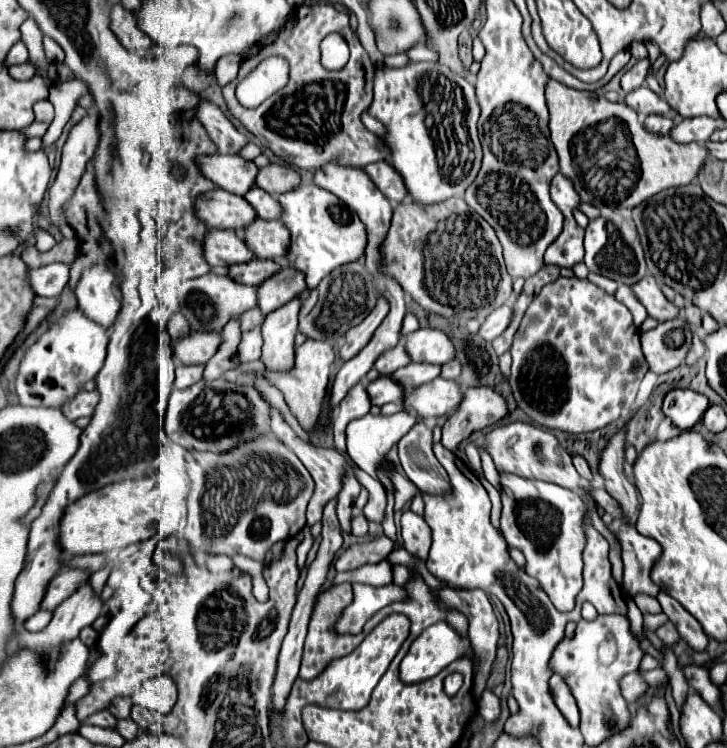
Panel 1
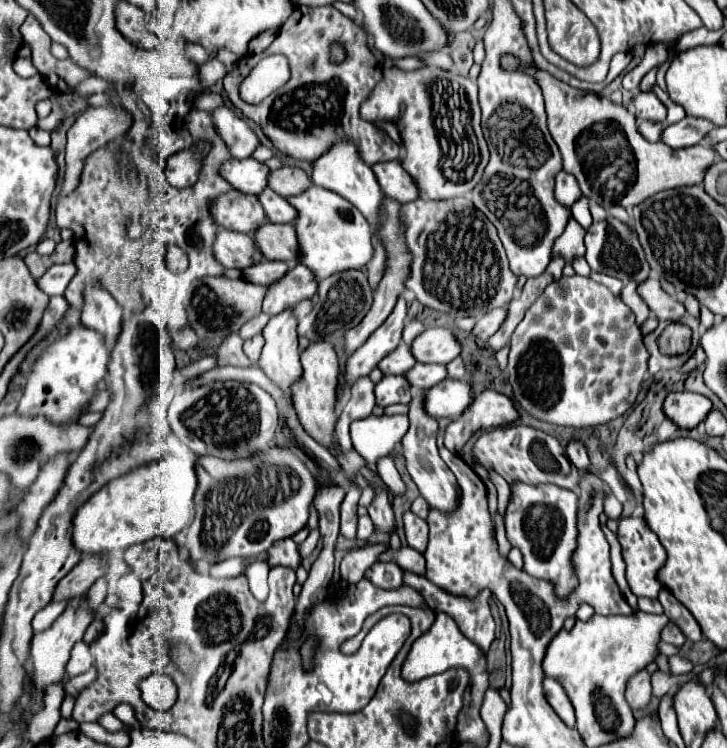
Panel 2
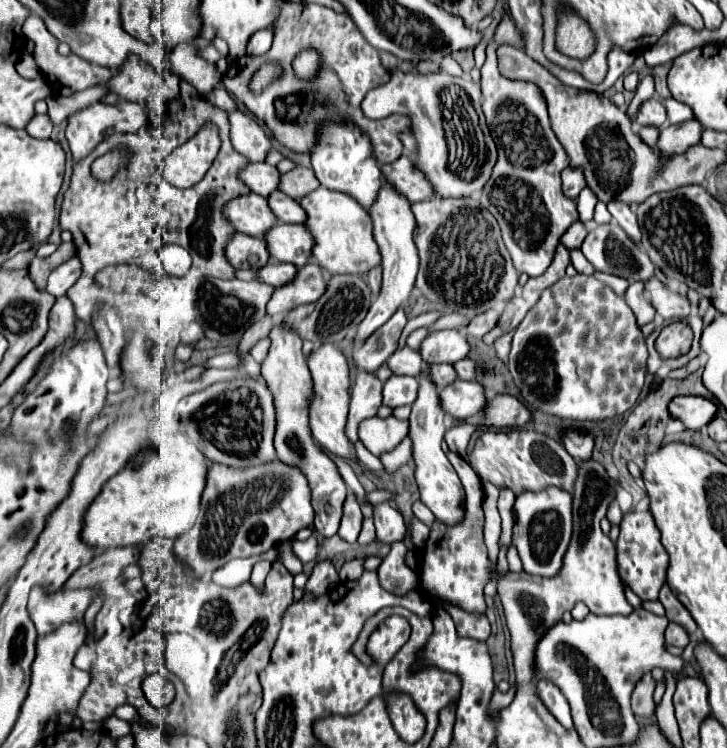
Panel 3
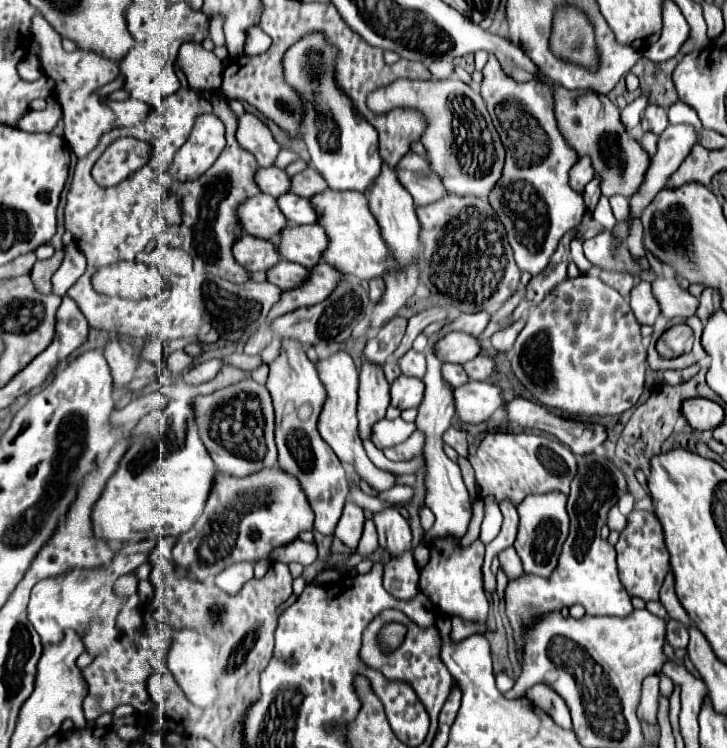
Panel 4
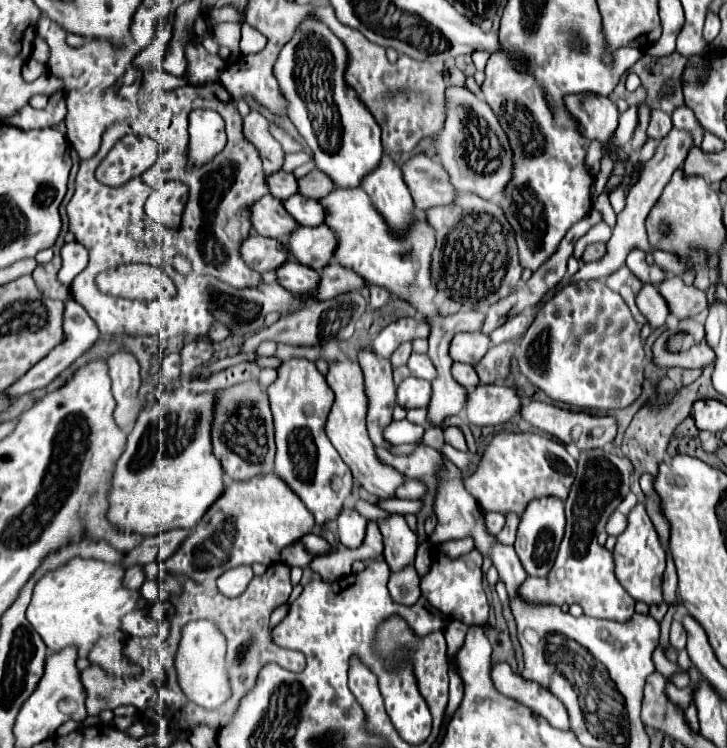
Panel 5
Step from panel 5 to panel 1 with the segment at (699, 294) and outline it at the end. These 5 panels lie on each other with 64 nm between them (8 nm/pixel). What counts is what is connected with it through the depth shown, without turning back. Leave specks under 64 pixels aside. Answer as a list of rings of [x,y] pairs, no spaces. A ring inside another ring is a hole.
[[[644,276],[644,280],[640,280],[640,284],[632,286],[634,294],[638,296],[638,300],[646,306],[648,314],[652,318],[656,318],[658,322],[676,318],[680,314],[680,308],[676,308],[660,290],[658,282],[652,276]]]

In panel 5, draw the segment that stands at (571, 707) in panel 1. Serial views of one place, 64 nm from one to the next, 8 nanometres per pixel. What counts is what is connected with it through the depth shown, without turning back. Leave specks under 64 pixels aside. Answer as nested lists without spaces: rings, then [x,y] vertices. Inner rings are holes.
[[[498,662],[490,670],[490,678],[498,692],[504,696],[528,706],[536,714],[544,716],[554,728],[570,730],[568,714],[564,704],[546,688],[536,684],[534,680],[524,680],[522,674],[514,672],[508,662]]]

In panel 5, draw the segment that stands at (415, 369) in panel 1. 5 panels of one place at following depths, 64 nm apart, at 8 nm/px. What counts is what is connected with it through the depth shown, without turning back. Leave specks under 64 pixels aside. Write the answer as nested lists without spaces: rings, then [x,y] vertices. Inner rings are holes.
[[[456,362],[454,366],[452,366],[452,376],[462,384],[462,386],[466,386],[468,390],[474,386],[478,386],[480,384],[480,380],[476,378],[476,368],[472,366],[472,364],[464,364],[464,362]]]

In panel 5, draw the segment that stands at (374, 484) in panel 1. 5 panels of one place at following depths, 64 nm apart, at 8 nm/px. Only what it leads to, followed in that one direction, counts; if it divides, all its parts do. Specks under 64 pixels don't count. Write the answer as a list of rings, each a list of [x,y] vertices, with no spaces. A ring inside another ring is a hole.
[[[392,514],[386,520],[378,520],[380,532],[384,536],[384,560],[390,566],[390,572],[400,572],[414,564],[416,558],[416,534],[408,528],[404,516]]]

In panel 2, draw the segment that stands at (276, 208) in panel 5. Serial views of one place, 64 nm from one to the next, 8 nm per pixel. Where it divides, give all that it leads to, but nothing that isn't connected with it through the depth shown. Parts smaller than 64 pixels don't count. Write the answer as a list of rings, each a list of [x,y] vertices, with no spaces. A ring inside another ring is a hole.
[[[228,192],[220,196],[216,204],[212,204],[212,214],[220,226],[248,236],[254,236],[256,228],[268,222],[260,208],[260,200],[256,200],[256,196],[244,196],[244,192]]]

